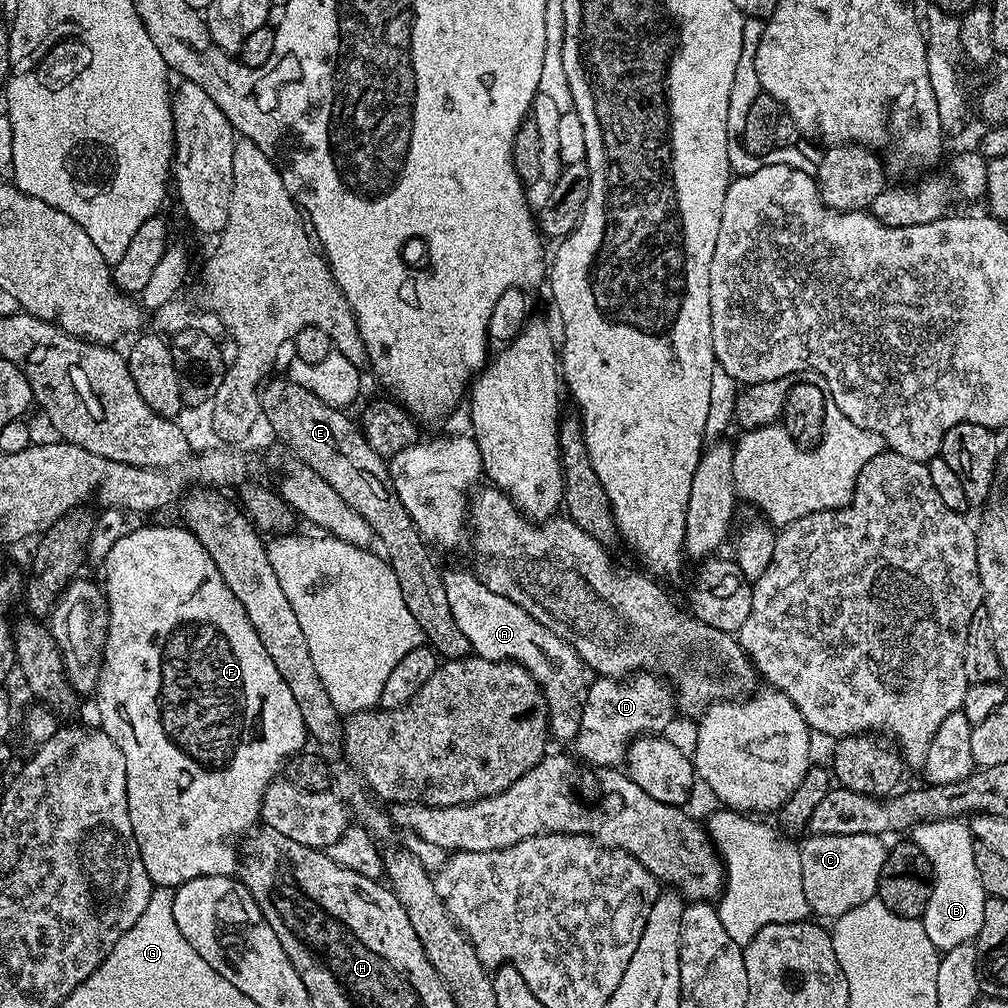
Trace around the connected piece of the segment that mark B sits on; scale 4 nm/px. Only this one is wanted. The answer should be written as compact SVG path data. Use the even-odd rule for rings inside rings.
M928 818L911 829L910 839L932 864L932 893L922 917L930 942L934 942L937 950L947 950L975 941L982 930L986 893L978 874L978 866L974 862L977 841L971 827L960 818Z

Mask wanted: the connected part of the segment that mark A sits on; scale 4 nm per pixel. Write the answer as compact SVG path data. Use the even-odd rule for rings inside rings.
M475 571L443 573L444 589L446 590L446 602L450 602L450 614L454 614L454 622L462 634L466 634L469 649L475 655L487 660L515 660L523 665L534 679L540 683L540 689L548 703L548 731L553 737L572 742L582 722L583 704L586 702L588 687L594 679L594 673L588 663L583 660L572 644L571 639L564 640L559 631L553 630L549 625L534 619L522 606L515 604L510 598L506 598L503 592L490 590Z

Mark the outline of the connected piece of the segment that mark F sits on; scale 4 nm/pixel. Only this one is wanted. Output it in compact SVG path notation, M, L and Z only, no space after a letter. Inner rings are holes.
M148 524L145 528L133 527L132 532L118 538L102 563L104 580L102 587L108 597L108 623L104 638L104 650L100 661L100 677L94 693L96 712L100 715L99 727L122 750L126 758L126 790L130 826L146 866L146 874L153 885L173 890L194 878L203 876L231 876L238 868L238 848L232 845L232 836L243 837L257 827L260 820L260 803L272 781L281 775L282 765L289 756L296 755L309 739L308 728L304 725L302 710L290 694L290 686L278 674L278 666L270 662L262 638L254 630L242 602L234 598L230 586L218 574L218 566L210 554L198 542L198 538L187 527L175 528L172 524Z

